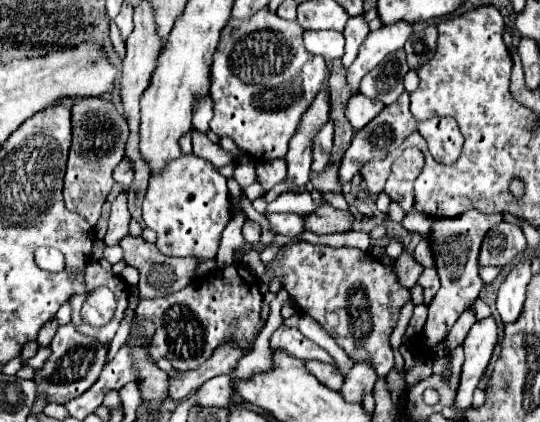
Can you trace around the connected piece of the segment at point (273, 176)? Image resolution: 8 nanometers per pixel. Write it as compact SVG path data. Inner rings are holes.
M266 160L266 162L258 162L256 164L256 174L258 174L258 182L262 184L264 192L268 192L272 186L276 186L280 180L284 180L286 176L286 162L280 160Z

